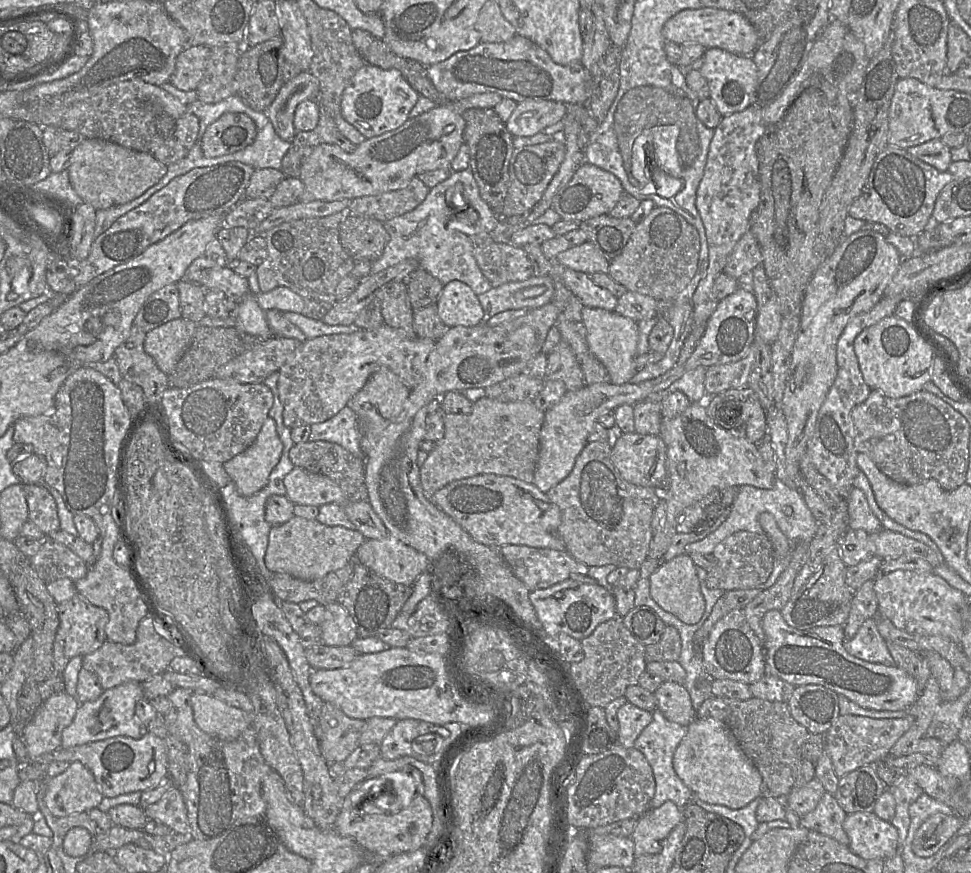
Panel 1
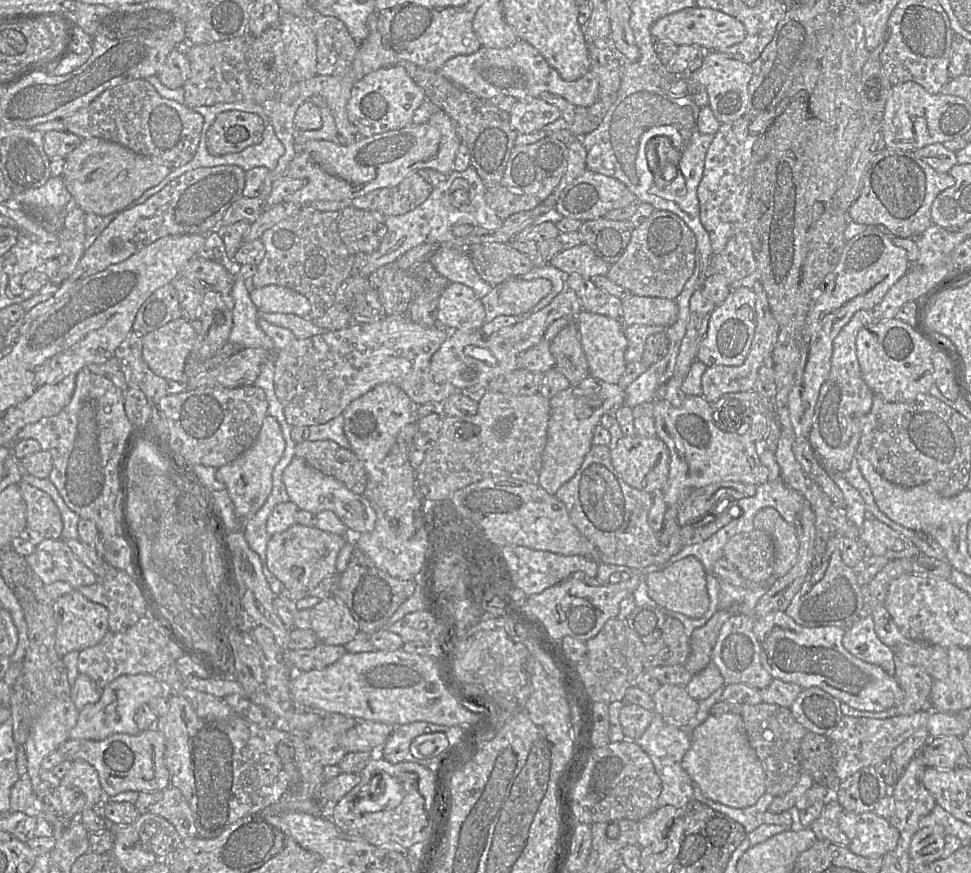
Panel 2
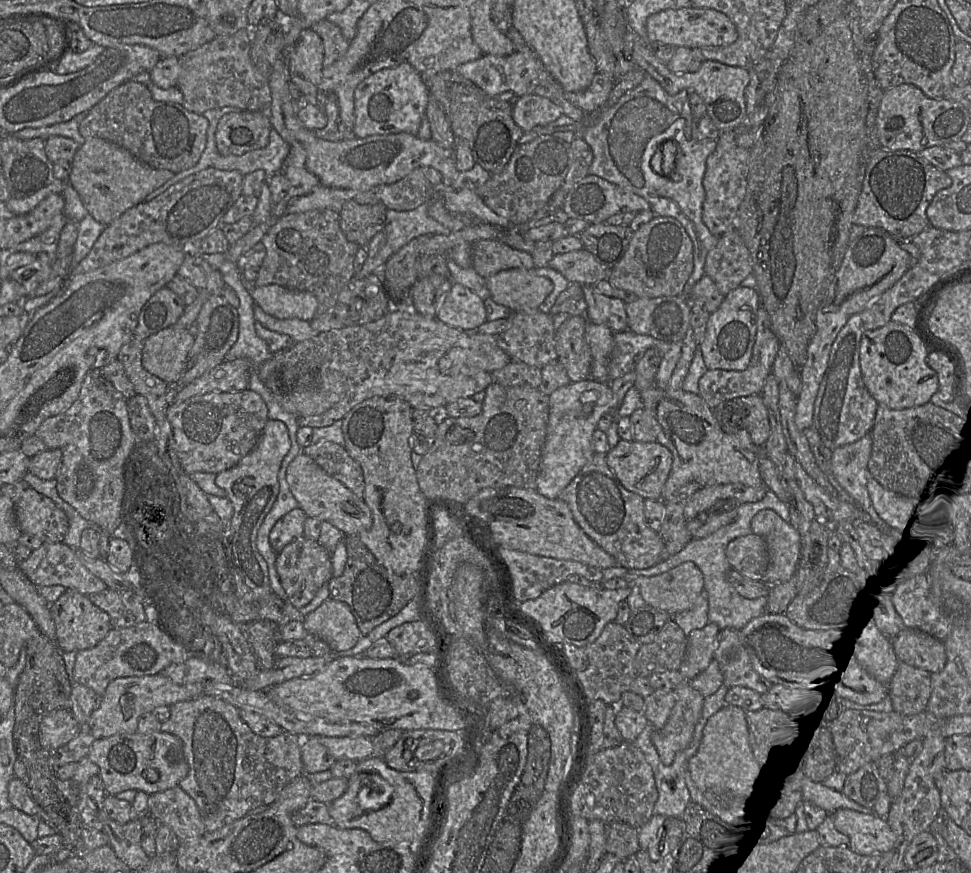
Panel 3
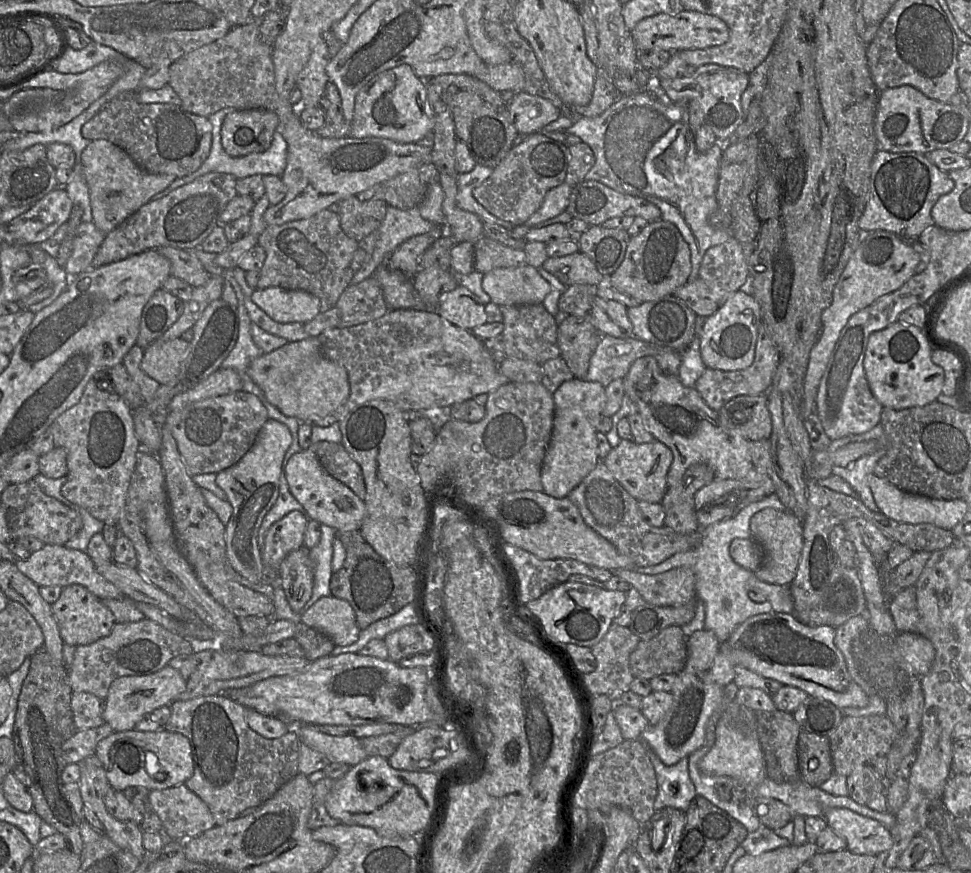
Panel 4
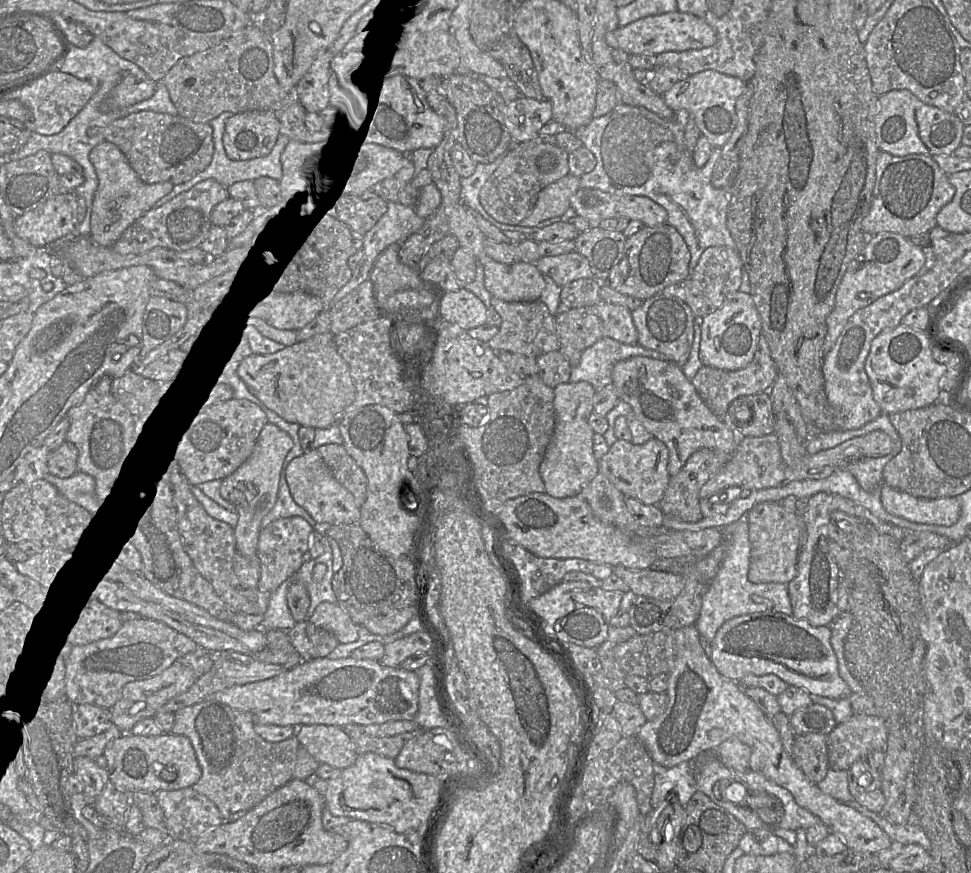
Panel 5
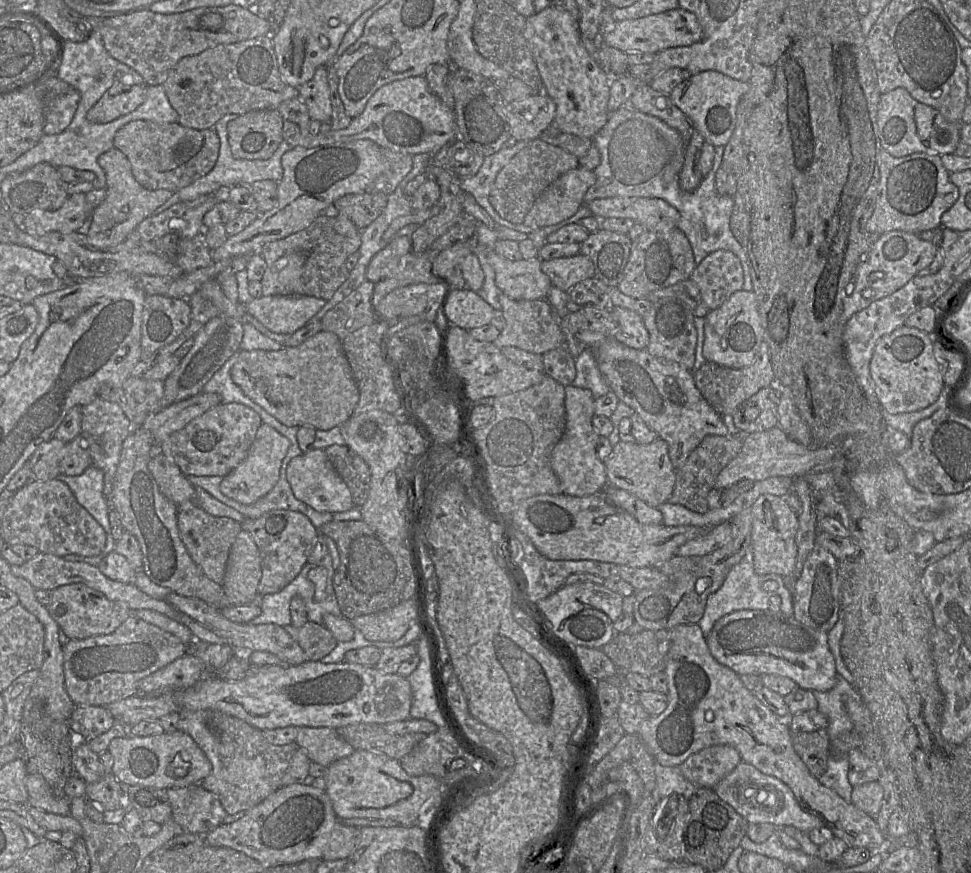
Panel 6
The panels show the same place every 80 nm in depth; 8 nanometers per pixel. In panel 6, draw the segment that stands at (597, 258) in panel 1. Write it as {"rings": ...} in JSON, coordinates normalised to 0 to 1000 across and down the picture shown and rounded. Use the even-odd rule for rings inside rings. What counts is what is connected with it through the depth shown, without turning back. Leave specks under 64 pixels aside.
{"rings":[[[598,290],[581,296],[559,298],[557,309],[567,321],[568,328],[585,334],[594,324],[612,317],[612,304]]]}

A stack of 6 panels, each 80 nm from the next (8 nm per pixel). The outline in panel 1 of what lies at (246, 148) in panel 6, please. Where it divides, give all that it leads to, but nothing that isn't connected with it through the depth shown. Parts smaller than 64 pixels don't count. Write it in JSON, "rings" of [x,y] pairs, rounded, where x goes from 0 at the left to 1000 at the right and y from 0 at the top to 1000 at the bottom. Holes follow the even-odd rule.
{"rings":[[[231,129],[212,147],[207,171],[213,181],[238,176],[260,165],[265,152],[263,140],[253,131]]]}

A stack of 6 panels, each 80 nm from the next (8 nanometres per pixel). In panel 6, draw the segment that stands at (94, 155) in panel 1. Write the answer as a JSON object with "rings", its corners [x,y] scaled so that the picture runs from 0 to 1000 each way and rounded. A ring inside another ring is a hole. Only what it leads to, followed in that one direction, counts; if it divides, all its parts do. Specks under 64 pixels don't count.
{"rings":[[[119,168],[101,180],[101,188],[109,200],[109,225],[95,242],[95,255],[88,269],[100,284],[112,284],[130,275],[132,269],[159,242],[168,235],[179,220],[171,216],[152,218],[138,203],[130,178]]]}

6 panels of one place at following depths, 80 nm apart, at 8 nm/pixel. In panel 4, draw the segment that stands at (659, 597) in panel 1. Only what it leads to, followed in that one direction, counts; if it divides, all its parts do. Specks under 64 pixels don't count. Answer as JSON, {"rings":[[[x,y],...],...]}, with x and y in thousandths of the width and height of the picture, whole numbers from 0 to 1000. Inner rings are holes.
{"rings":[[[708,649],[676,659],[635,652],[633,659],[653,672],[664,690],[675,694],[700,695],[718,687],[717,661]]]}

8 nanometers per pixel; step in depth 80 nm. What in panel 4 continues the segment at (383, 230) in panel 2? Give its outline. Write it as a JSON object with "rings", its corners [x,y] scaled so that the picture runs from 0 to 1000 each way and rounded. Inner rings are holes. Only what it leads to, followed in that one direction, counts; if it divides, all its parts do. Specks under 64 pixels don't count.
{"rings":[[[360,225],[348,233],[350,258],[355,268],[373,277],[390,261],[398,246],[399,233],[392,228],[371,230]]]}

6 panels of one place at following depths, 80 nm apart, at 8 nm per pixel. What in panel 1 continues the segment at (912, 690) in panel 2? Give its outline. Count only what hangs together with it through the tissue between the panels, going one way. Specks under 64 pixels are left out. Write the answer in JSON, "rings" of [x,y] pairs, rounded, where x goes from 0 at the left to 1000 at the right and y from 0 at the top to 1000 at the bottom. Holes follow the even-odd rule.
{"rings":[[[912,735],[922,762],[942,778],[947,794],[959,774],[954,755],[949,747],[942,747],[920,735]]]}

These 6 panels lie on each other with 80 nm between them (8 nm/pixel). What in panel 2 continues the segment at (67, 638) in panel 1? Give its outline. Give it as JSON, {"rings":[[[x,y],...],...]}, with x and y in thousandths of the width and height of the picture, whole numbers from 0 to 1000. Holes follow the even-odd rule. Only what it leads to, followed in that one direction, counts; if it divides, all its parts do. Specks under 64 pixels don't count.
{"rings":[[[75,676],[55,690],[58,710],[57,745],[62,753],[67,749],[100,739],[112,722],[111,698],[91,687],[81,676]]]}

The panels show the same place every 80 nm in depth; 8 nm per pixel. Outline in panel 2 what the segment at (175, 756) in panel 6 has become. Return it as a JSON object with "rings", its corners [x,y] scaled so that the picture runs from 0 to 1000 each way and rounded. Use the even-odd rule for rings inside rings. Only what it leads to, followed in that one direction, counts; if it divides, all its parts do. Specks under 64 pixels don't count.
{"rings":[[[160,833],[142,842],[120,840],[107,848],[82,848],[81,858],[70,871],[84,869],[95,876],[102,889],[108,913],[129,906],[167,907],[176,899],[170,875],[170,845]]]}

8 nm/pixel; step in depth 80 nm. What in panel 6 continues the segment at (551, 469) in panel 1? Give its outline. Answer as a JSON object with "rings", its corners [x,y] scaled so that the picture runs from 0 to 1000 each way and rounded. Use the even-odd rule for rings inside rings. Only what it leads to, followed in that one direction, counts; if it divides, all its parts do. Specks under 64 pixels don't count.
{"rings":[[[590,441],[582,442],[582,491],[566,522],[566,534],[576,549],[579,566],[591,569],[607,568],[621,565],[626,556],[622,529],[614,519],[618,498],[610,487],[613,477],[612,459],[608,447]]]}

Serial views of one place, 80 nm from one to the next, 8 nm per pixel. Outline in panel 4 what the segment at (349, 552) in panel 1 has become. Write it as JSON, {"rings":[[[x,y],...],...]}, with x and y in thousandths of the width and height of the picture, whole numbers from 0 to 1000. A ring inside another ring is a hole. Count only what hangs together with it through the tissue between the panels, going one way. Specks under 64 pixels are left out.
{"rings":[[[311,625],[299,632],[287,649],[287,661],[298,693],[310,702],[322,679],[323,645],[318,639],[318,629]]]}

